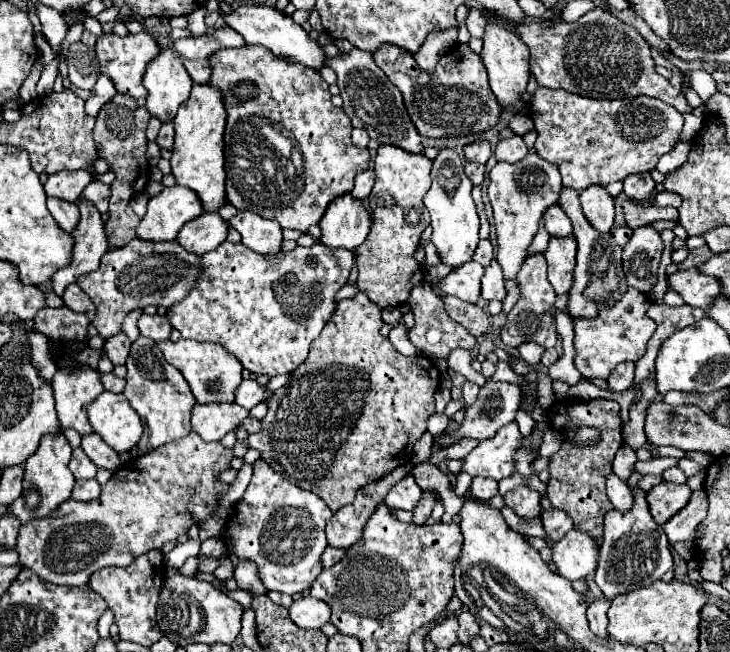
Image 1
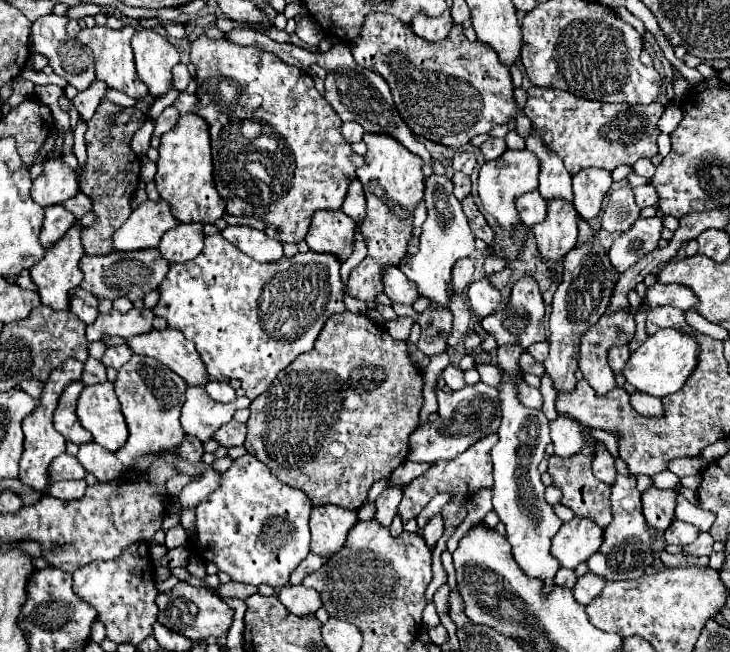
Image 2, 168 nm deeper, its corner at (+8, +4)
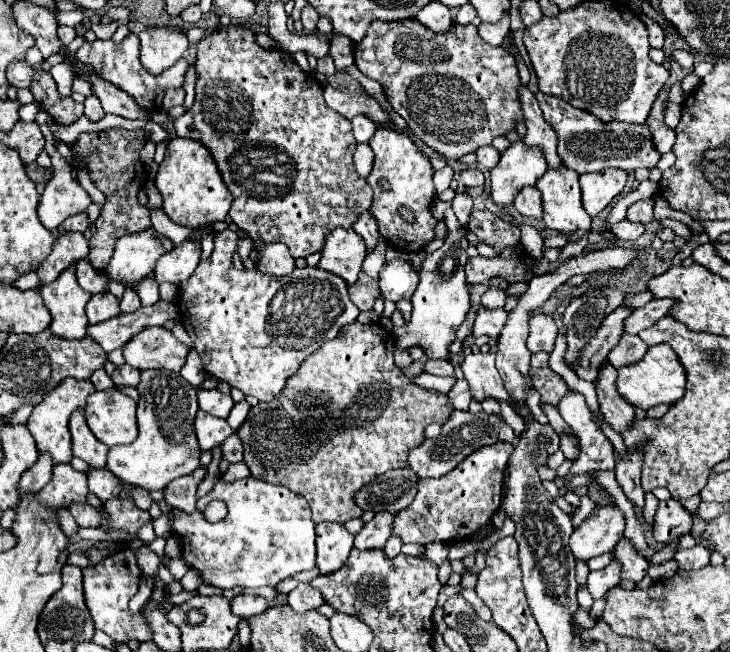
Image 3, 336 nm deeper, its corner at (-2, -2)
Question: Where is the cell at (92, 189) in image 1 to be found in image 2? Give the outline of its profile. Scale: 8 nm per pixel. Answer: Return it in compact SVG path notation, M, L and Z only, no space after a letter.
M78 193L76 197L68 199L68 201L64 203L64 207L66 207L66 209L68 209L76 219L82 219L82 217L92 209L92 201L90 201L88 195Z

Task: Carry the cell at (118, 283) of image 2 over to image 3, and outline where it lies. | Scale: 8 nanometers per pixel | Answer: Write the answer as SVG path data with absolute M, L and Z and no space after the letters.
M82 259L76 263L76 279L78 279L80 287L86 289L88 293L104 293L108 283L112 281L106 275L106 271L92 267L88 259Z

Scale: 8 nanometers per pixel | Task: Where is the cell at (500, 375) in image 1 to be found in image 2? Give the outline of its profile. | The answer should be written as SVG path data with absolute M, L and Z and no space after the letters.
M522 379L520 385L518 385L518 393L520 393L522 405L534 407L534 409L542 409L542 395L540 395L540 391L534 389L534 387L528 387L524 379Z

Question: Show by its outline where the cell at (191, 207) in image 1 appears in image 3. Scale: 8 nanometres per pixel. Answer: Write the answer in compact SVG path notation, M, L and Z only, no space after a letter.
M152 227L140 233L124 235L116 243L112 261L106 265L106 273L114 281L130 285L142 277L152 275L160 255L164 255L172 247L172 239L158 235Z

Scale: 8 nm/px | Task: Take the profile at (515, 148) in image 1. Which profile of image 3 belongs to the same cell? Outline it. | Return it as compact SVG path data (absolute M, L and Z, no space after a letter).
M492 145L480 147L480 149L476 151L476 155L478 155L478 165L482 165L482 167L486 167L486 169L496 167L498 161L500 161L500 151L498 151L496 147L492 147Z

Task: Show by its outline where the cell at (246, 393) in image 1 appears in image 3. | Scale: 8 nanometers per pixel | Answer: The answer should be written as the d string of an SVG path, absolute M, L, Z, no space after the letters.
M200 389L198 391L198 403L200 403L200 409L204 409L206 413L216 415L216 417L224 417L224 419L228 417L230 409L234 407L232 397L220 393L218 389L214 389L214 391Z

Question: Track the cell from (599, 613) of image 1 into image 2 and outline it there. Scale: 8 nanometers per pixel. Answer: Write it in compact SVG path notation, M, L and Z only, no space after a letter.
M588 571L586 575L578 577L578 583L574 587L574 597L578 599L578 603L588 605L602 591L604 583L606 583L604 577L598 577L598 575L594 575L594 573Z

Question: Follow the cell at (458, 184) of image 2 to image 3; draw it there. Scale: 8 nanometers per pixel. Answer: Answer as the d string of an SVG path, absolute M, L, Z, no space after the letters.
M460 191L454 201L452 201L452 209L456 211L456 217L460 221L460 225L466 225L468 223L468 217L472 213L472 197L466 193L466 191Z

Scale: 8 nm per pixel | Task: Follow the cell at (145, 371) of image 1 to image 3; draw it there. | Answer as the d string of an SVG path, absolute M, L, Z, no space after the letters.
M146 369L140 375L140 383L136 389L140 395L140 401L138 401L138 439L132 445L112 447L108 451L106 465L124 483L140 485L140 487L146 487L150 491L156 491L156 489L166 487L170 481L174 481L178 477L192 475L200 467L200 447L196 443L196 433L194 433L194 417L198 411L198 397L196 397L196 389L186 379L182 379L180 373L160 371L160 369Z

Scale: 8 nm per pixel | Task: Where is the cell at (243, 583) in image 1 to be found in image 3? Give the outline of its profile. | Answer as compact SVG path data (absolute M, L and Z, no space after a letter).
M236 595L232 599L232 613L236 617L252 617L252 615L260 615L264 609L268 607L268 601L264 597L258 595Z

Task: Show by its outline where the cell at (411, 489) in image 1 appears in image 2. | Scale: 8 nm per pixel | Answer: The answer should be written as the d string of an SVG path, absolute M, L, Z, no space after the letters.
M388 487L376 499L376 515L374 515L374 519L382 527L390 527L390 523L392 523L392 519L396 515L396 509L400 505L400 499L402 499L402 489L398 489L398 487Z

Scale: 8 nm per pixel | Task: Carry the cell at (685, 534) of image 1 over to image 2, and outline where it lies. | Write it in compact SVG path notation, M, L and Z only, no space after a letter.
M678 519L664 533L666 543L674 543L674 545L680 545L680 547L690 545L692 541L696 541L698 535L700 535L700 529L696 525L684 523L684 521L678 521Z

